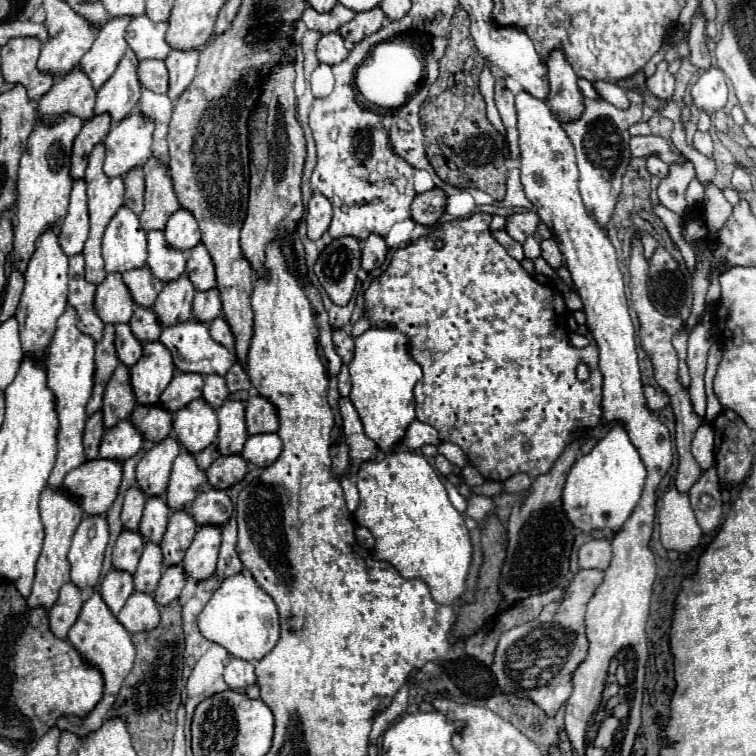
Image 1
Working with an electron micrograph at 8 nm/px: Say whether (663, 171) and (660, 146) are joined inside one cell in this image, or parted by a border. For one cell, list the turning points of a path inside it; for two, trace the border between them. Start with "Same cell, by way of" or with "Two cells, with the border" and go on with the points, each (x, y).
Two cells, with the border (646, 158), (656, 155), (659, 156), (665, 163), (668, 163), (670, 166)

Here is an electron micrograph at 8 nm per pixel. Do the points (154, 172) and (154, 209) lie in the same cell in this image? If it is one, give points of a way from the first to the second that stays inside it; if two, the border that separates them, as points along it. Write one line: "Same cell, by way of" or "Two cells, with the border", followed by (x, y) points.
Same cell, by way of (155, 191)

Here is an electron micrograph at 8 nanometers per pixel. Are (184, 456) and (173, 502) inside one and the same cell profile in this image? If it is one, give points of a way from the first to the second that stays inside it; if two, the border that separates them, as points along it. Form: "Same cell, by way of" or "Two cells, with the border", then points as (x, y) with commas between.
Same cell, by way of (174, 494)

